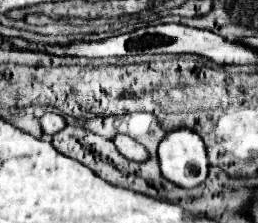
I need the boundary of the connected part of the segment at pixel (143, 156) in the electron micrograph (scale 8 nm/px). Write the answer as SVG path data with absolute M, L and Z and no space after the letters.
M123 134L113 136L113 144L115 144L117 150L119 150L125 158L129 158L129 160L141 162L141 160L147 160L147 158L149 158L147 150L145 150L141 144L137 144L135 140L131 140L129 136L123 136Z

